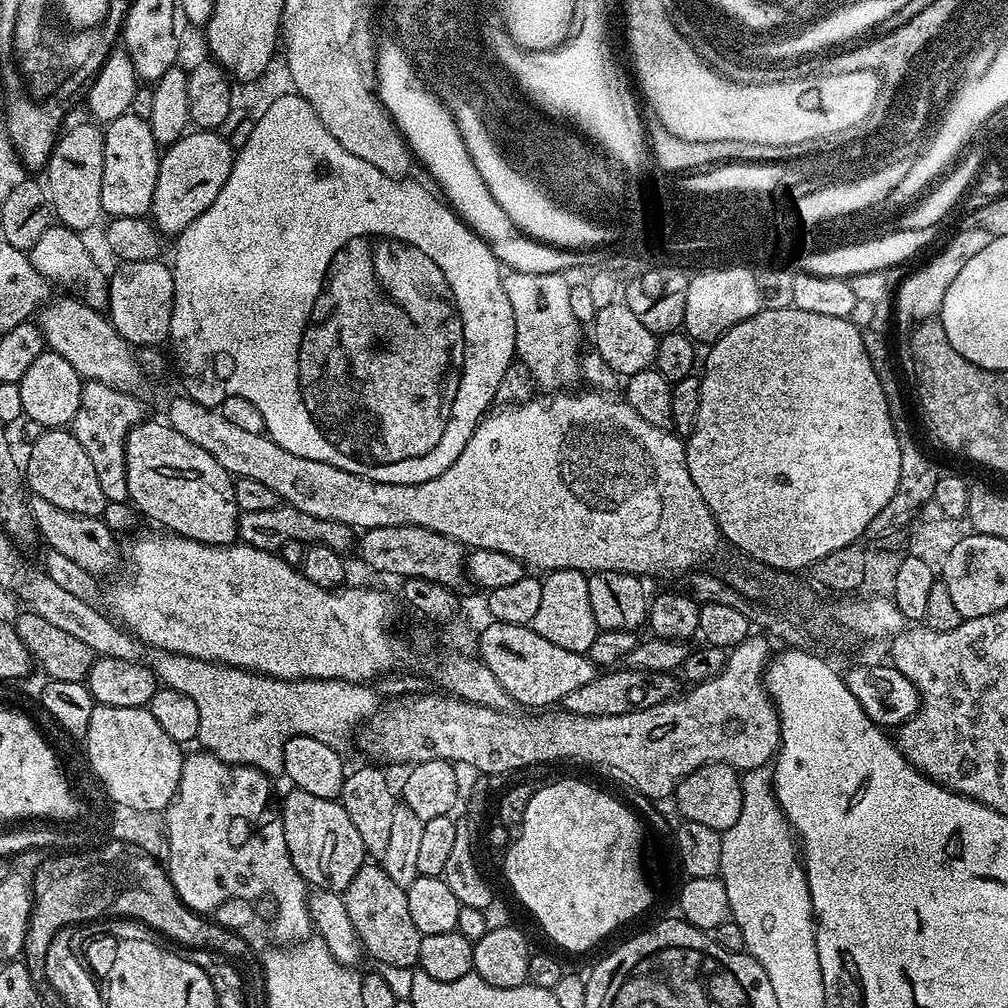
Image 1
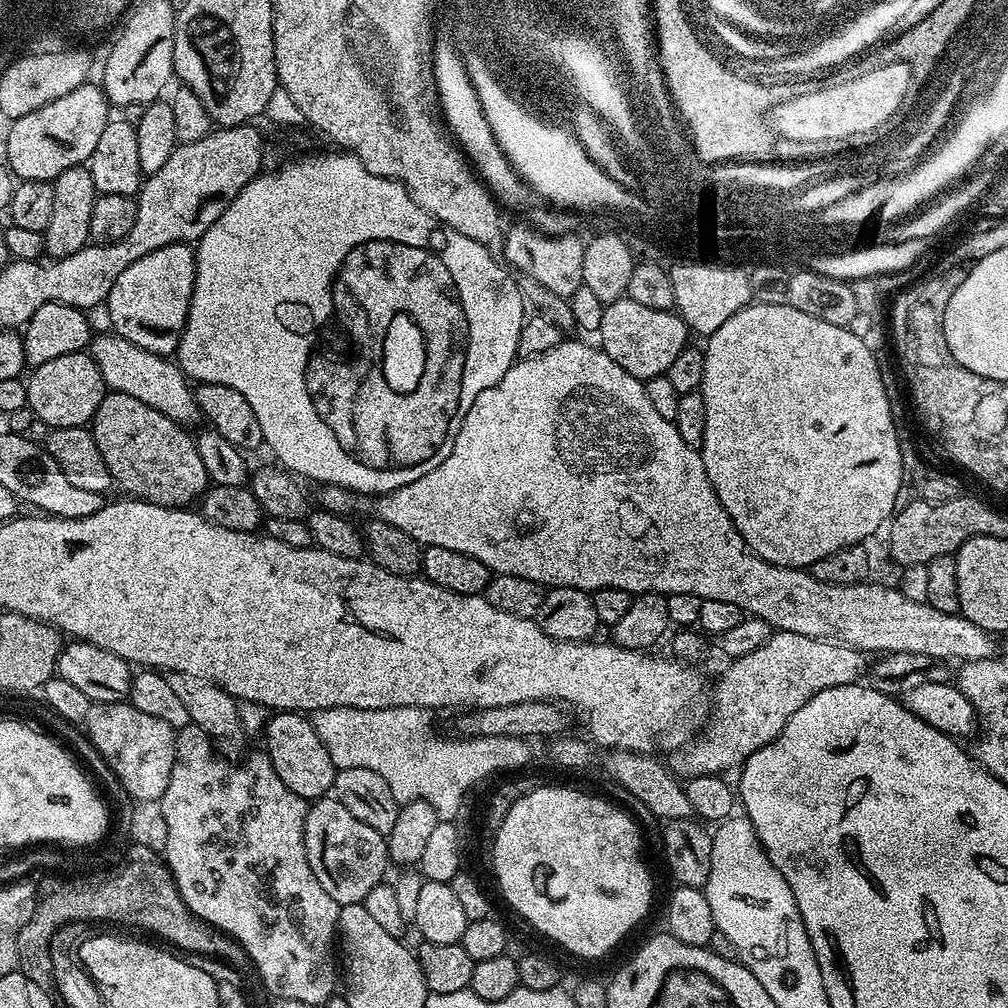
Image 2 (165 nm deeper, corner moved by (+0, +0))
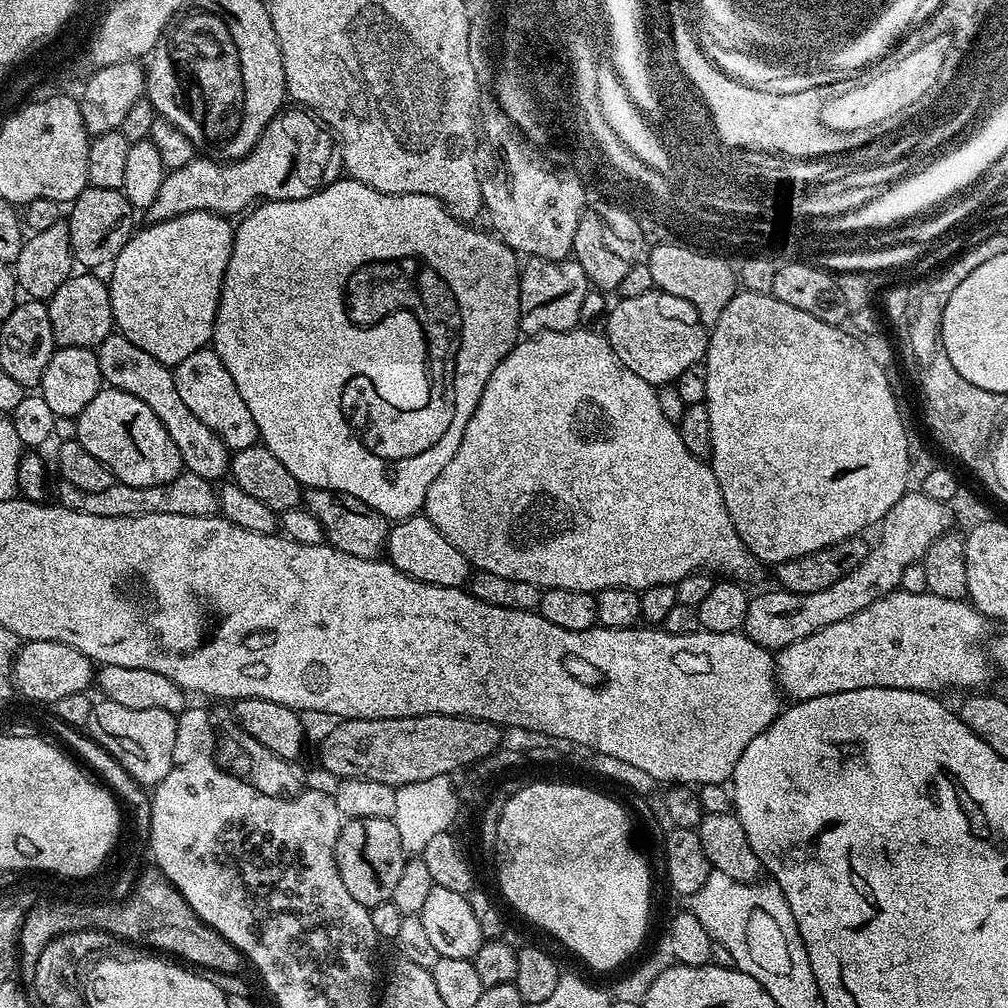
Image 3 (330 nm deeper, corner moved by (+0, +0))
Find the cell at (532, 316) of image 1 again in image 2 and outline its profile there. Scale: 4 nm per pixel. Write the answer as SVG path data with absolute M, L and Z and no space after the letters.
M527 223L524 224L516 224L513 228L511 225L507 229L504 237L503 259L517 273L525 272L533 275L535 281L552 290L554 294L565 298L572 296L574 290L578 290L583 284L585 241L580 241L576 234L545 234Z

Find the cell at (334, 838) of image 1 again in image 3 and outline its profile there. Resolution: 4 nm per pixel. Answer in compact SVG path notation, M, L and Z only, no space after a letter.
M391 819L348 820L341 827L336 842L338 874L342 874L342 883L358 902L371 906L391 900L394 886L398 886L398 878L402 878L405 859L400 835Z

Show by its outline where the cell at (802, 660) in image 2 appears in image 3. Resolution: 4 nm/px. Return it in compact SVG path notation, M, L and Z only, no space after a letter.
M892 591L866 609L858 610L853 617L826 626L777 651L774 656L776 682L779 691L785 697L792 696L788 698L793 701L822 698L863 688L913 688L916 692L929 694L939 693L939 688L980 690L990 680L989 653L979 648L988 627L989 621L967 599L938 598L930 591L922 594Z

